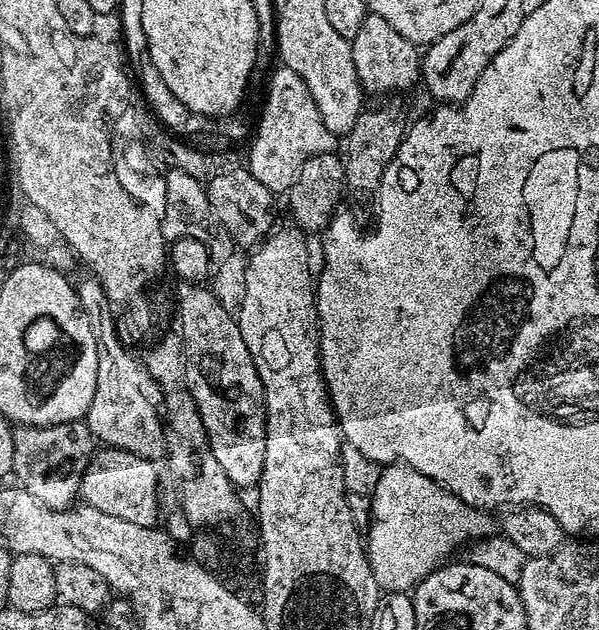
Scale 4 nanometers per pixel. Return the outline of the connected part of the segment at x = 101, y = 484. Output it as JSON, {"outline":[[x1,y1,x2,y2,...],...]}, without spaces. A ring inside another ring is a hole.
{"outline":[[100,447,82,472,81,496,86,507,101,510,101,514,113,514,113,518,125,518,133,526,153,528,159,521,159,472,152,461,120,448]]}

